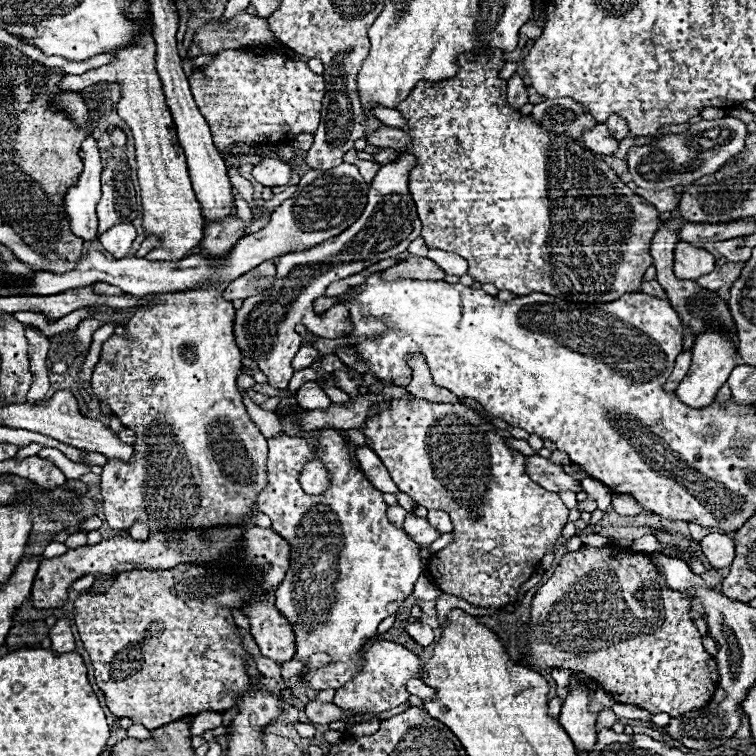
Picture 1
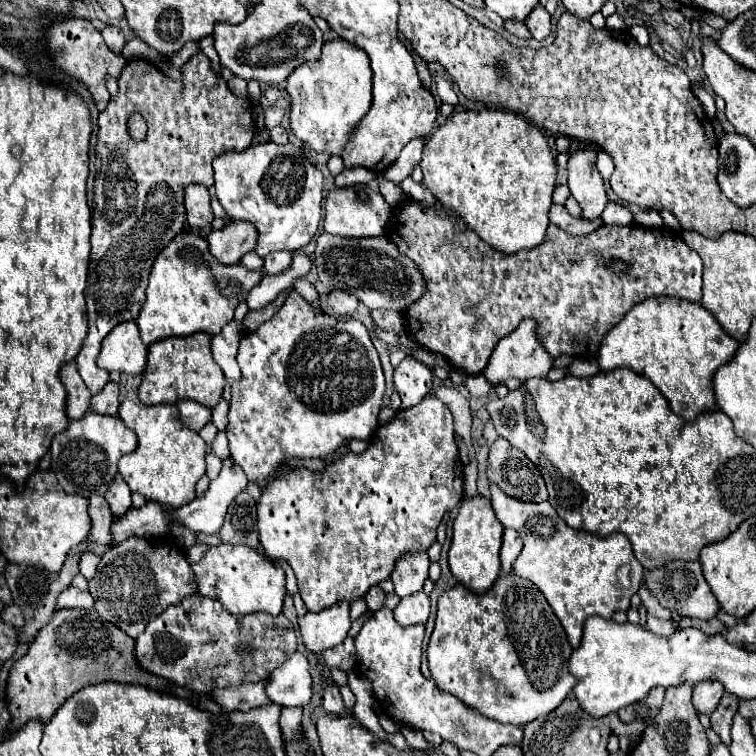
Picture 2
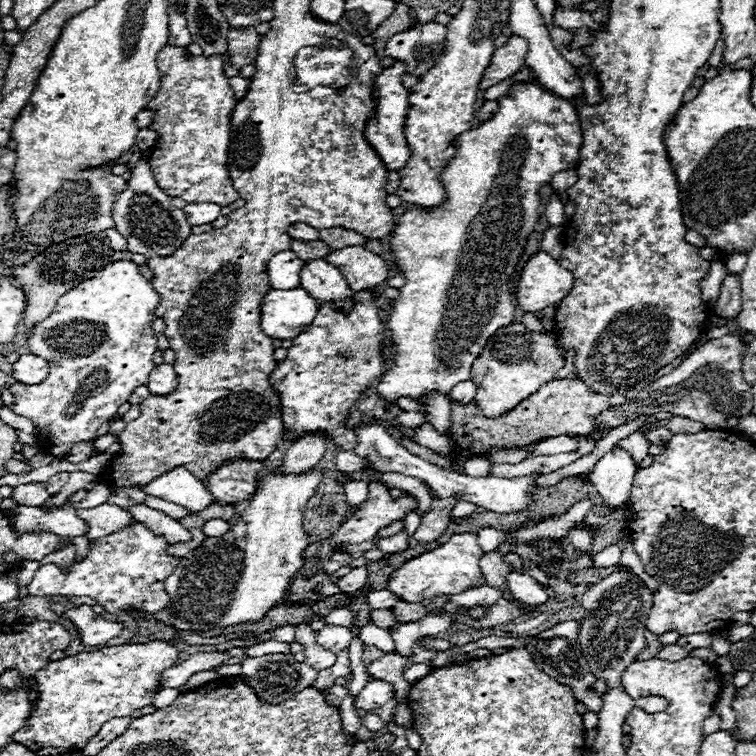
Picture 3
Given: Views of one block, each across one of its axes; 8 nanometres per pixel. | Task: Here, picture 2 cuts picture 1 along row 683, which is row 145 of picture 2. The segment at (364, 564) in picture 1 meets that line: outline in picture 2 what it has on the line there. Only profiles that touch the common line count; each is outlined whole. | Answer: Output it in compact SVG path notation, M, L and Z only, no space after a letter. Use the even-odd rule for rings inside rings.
M346 40L324 42L322 56L298 66L286 80L290 96L290 132L316 152L342 154L372 104L372 70L368 56Z

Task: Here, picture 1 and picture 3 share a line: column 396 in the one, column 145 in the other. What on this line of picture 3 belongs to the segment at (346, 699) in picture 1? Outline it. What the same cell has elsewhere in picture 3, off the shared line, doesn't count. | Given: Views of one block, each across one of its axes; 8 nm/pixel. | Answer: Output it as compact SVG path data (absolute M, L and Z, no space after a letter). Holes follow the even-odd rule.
M148 642L148 644L122 644L96 652L82 652L76 656L68 656L58 662L50 662L42 668L30 686L40 694L38 704L32 708L26 724L12 734L12 740L30 748L32 752L40 748L54 748L56 752L76 752L88 744L88 740L100 730L100 726L112 718L134 716L140 708L150 706L154 702L154 694L158 690L160 672L176 666L178 650L170 642Z

